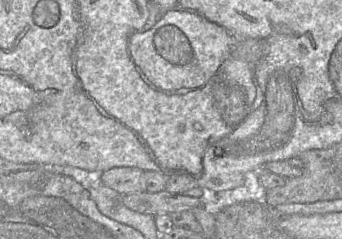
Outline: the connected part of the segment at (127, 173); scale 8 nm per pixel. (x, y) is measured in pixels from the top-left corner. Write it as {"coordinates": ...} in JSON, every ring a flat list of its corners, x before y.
{"coordinates":[[115,167,99,175,100,182,121,195,146,191,144,171,133,167]]}

